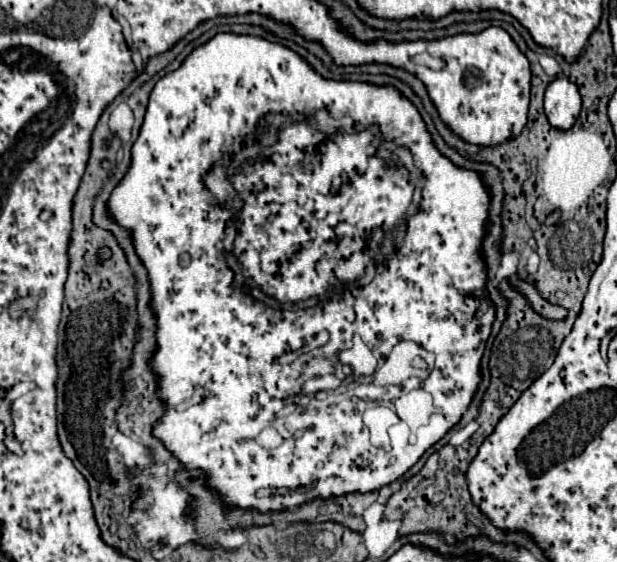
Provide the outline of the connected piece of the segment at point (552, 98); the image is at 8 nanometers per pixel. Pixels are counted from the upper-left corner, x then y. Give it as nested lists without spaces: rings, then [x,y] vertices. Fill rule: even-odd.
[[[554,79],[544,97],[544,109],[550,125],[560,131],[568,131],[580,115],[580,93],[568,79]]]

